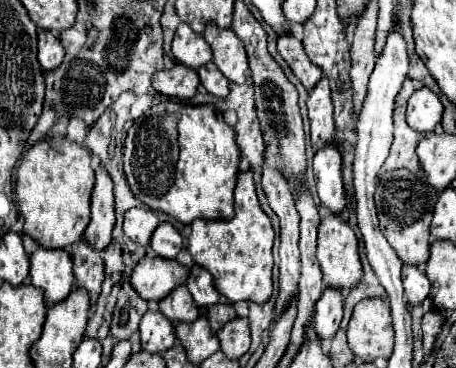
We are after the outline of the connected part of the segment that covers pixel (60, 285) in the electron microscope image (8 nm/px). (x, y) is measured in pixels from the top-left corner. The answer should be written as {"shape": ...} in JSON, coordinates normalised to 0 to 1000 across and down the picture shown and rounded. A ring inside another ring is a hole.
{"shape":[[[90,679],[68,696],[68,772],[99,793],[99,821],[125,826],[160,788],[160,717],[143,679]]]}

